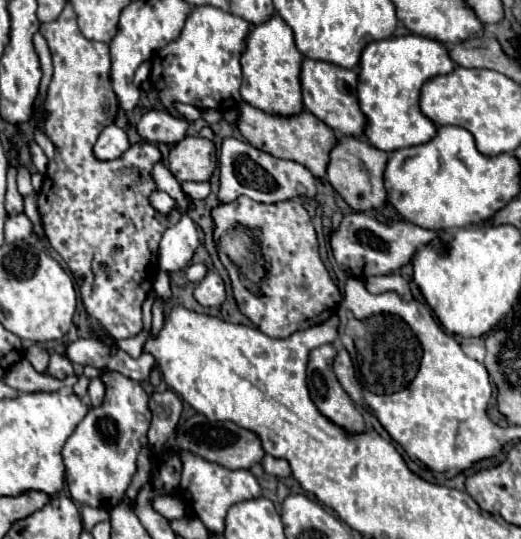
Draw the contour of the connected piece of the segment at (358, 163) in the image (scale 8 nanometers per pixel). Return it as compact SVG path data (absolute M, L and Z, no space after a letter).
M339 137L339 143L331 151L331 161L327 167L327 181L335 187L335 191L355 209L355 211L369 211L369 209L383 209L387 201L387 191L383 185L383 173L389 155L365 139L357 137Z

